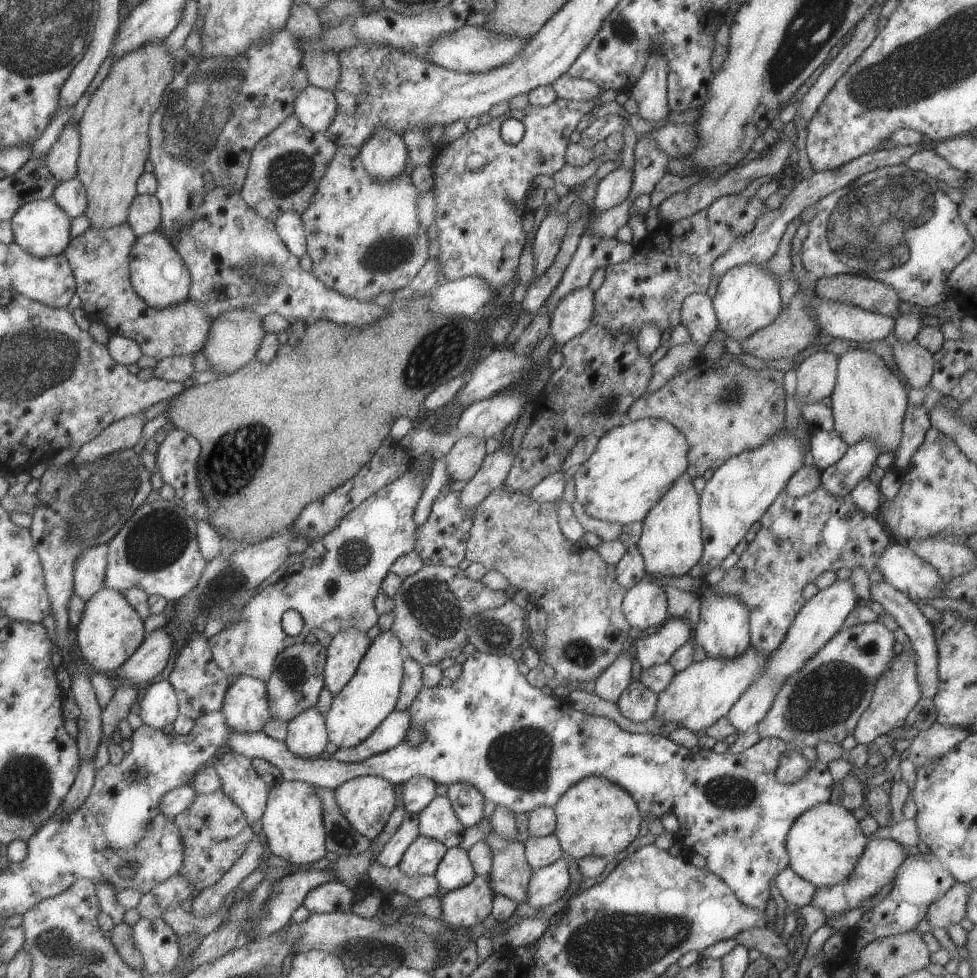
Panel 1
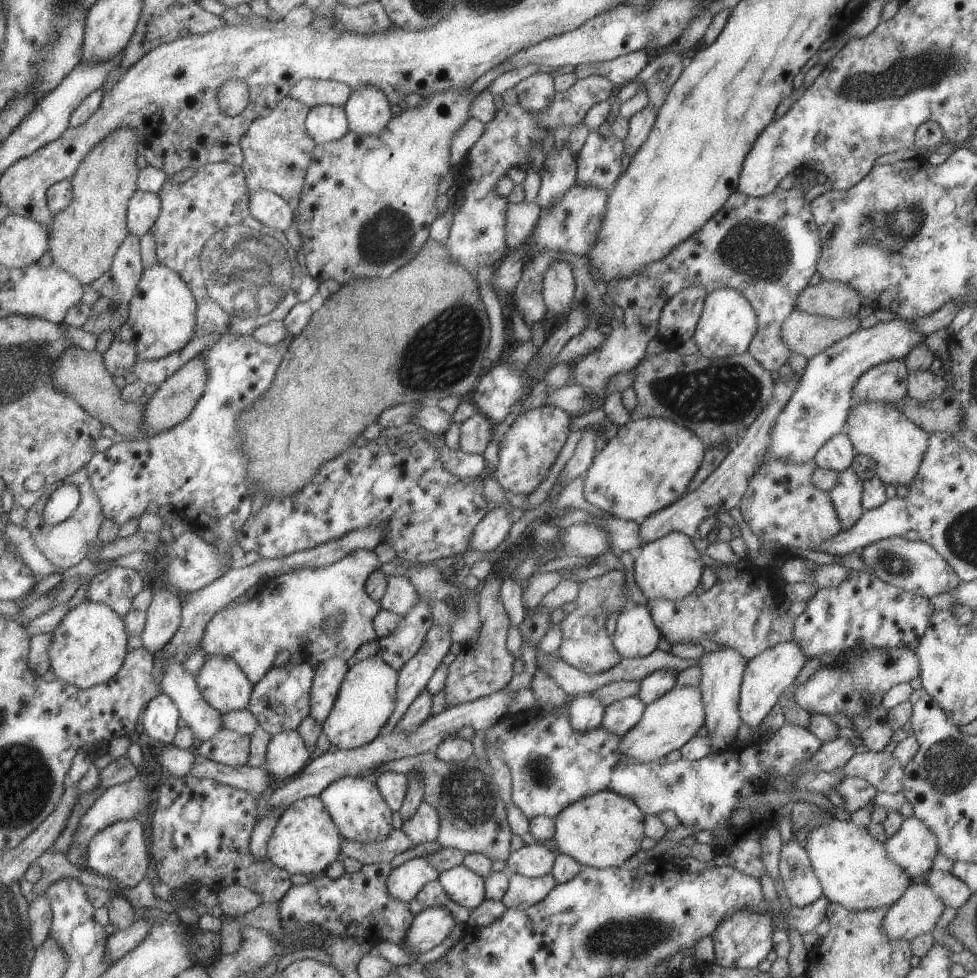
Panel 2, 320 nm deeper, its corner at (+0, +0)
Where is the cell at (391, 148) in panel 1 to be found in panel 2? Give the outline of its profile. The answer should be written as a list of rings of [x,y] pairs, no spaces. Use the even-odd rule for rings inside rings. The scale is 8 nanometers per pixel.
[[[373,85],[354,88],[342,106],[348,130],[358,135],[376,135],[392,117],[390,105],[386,94]]]

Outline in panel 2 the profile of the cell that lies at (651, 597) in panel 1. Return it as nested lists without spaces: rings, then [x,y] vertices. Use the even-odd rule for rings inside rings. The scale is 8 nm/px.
[[[636,604],[620,610],[611,642],[620,657],[644,657],[657,648],[660,635],[648,607]]]

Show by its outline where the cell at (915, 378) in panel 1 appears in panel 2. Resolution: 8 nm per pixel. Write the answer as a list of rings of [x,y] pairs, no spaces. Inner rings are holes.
[[[908,371],[906,378],[906,395],[917,402],[932,401],[941,396],[949,386],[946,377],[938,377],[930,371]]]

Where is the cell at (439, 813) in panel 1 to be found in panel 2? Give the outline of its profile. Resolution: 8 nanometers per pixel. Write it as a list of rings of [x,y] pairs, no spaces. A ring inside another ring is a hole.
[[[421,801],[416,811],[406,818],[400,826],[400,829],[413,841],[414,845],[435,841],[438,828],[438,814],[425,801]]]

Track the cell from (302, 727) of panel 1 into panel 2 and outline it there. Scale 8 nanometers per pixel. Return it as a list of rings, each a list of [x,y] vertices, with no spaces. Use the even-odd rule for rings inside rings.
[[[296,729],[270,735],[265,753],[265,770],[272,780],[285,780],[298,774],[309,757],[304,740]]]

